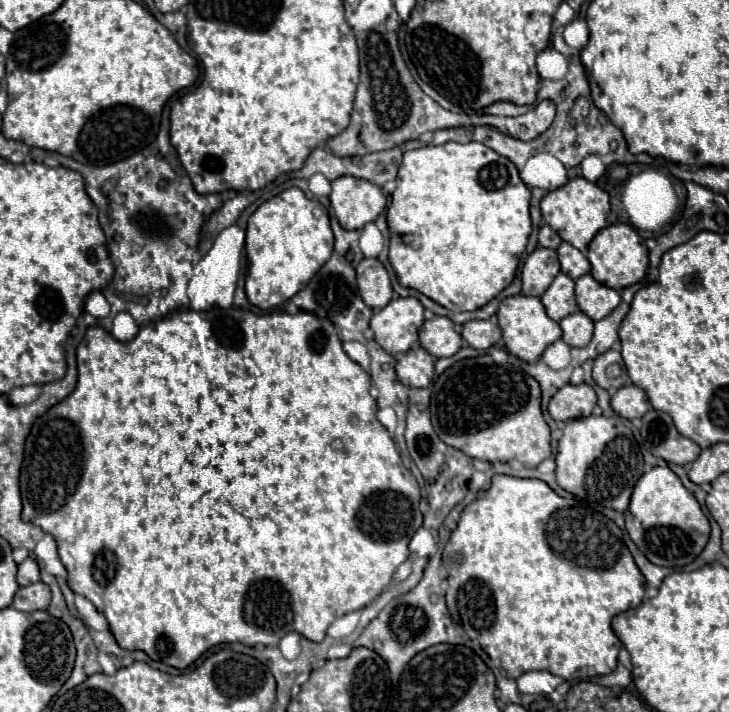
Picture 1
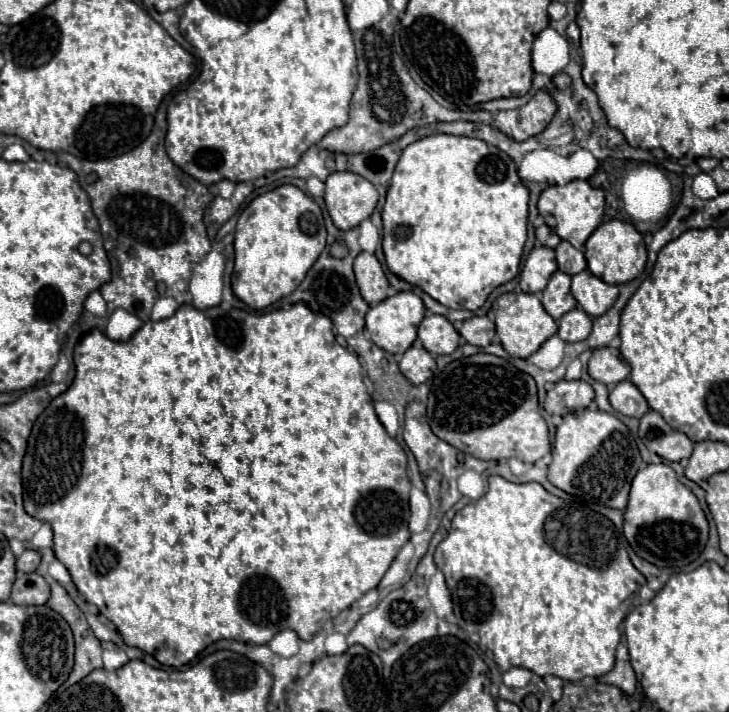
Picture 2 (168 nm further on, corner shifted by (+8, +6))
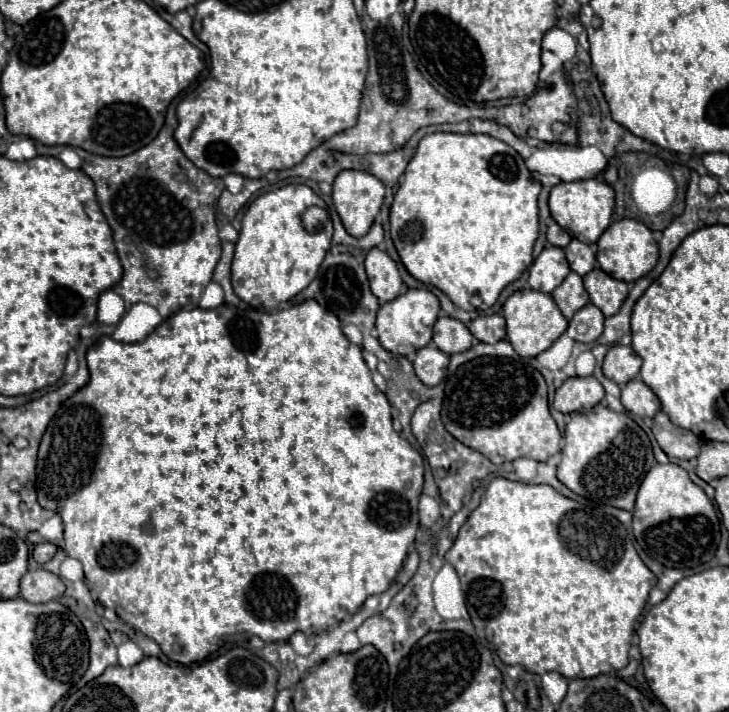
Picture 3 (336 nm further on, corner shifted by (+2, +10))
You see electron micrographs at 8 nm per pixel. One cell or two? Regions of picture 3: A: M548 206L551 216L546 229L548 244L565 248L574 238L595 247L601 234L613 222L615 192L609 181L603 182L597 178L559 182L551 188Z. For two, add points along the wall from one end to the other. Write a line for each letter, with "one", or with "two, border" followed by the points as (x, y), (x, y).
A: two, border (551, 221), (556, 221), (572, 237)

